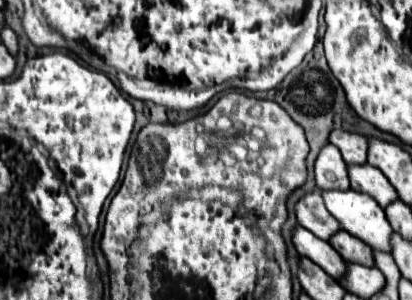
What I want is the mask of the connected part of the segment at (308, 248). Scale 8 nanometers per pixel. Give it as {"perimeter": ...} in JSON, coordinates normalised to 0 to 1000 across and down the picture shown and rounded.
{"perimeter":[[[721,753],[711,773],[711,813],[726,833],[731,853],[760,867],[769,887],[779,887],[803,927],[823,933],[833,927],[833,887],[842,880],[818,833],[789,800],[774,800],[765,780],[740,767],[735,753]]]}

